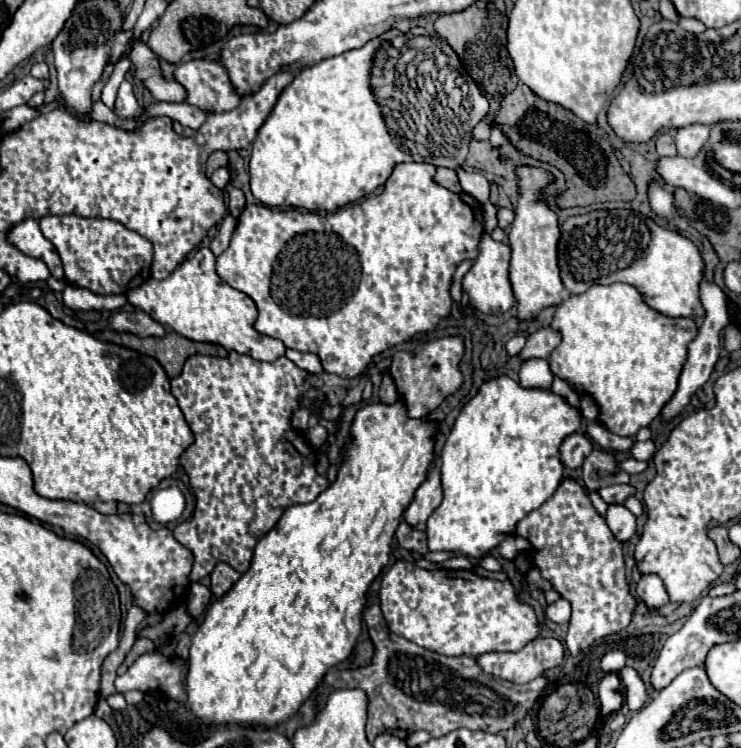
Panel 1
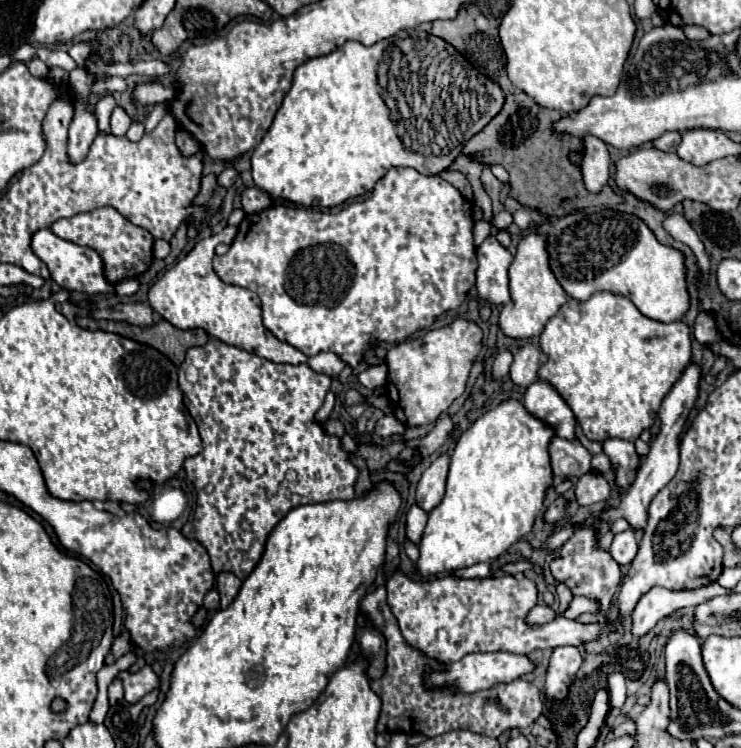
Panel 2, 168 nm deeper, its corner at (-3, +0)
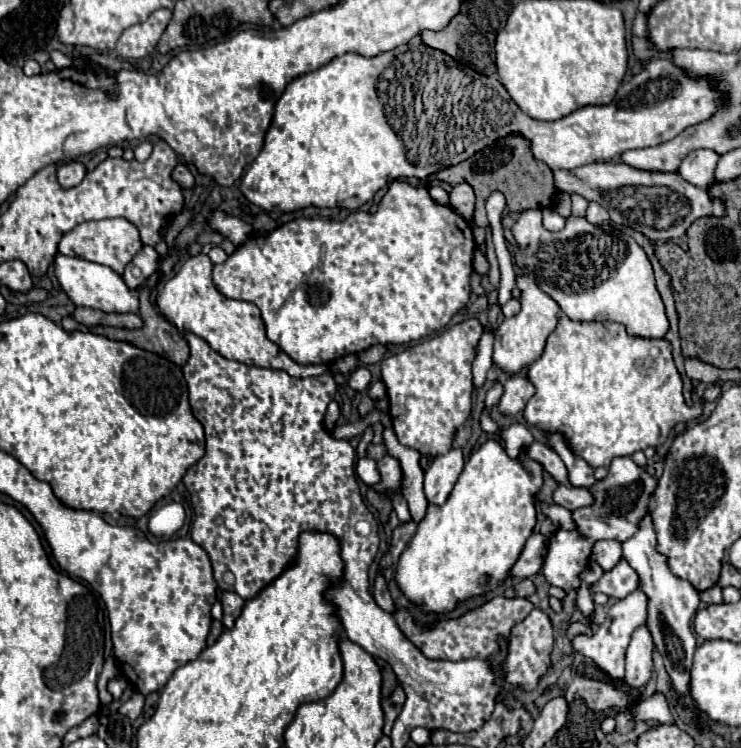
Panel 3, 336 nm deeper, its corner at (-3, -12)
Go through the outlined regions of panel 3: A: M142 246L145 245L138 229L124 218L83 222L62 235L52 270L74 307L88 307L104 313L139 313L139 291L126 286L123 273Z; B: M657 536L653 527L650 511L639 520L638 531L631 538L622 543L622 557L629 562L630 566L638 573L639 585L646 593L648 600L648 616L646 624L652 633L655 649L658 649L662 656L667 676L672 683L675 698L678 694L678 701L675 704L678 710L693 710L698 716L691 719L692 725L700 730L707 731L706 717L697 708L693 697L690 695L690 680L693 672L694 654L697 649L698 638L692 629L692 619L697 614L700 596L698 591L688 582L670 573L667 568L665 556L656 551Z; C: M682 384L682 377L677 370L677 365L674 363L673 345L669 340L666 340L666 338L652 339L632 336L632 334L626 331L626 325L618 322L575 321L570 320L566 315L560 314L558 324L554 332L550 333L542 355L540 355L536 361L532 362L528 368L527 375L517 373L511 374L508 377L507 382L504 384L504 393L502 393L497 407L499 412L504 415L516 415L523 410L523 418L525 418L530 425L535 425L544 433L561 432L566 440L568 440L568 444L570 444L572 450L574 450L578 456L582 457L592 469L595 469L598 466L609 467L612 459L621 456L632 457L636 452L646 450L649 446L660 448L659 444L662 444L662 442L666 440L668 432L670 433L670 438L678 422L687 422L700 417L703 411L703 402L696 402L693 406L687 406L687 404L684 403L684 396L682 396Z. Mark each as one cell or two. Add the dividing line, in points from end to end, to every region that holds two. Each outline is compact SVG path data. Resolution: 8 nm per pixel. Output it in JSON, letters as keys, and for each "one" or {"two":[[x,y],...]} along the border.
{"A":{"two":[[57,251],[66,255],[77,255],[97,263],[102,263],[122,275]]},"B":"one","C":{"two":[[527,375],[535,387],[535,391],[527,400],[524,409]]}}

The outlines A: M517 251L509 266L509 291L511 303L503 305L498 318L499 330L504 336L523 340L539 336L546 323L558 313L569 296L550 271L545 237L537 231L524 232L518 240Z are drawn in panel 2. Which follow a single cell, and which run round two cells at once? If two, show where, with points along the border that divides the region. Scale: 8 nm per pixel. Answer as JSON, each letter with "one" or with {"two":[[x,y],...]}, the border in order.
{"A":"one"}

